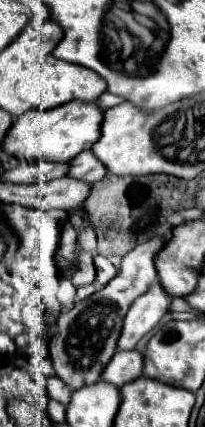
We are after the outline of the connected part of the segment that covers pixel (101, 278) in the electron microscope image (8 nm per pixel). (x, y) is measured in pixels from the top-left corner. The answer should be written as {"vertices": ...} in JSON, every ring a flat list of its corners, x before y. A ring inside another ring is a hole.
{"vertices":[[95,255,95,269,97,269,97,283,99,285,105,285,117,273,115,265,107,257,103,257,103,255]]}

